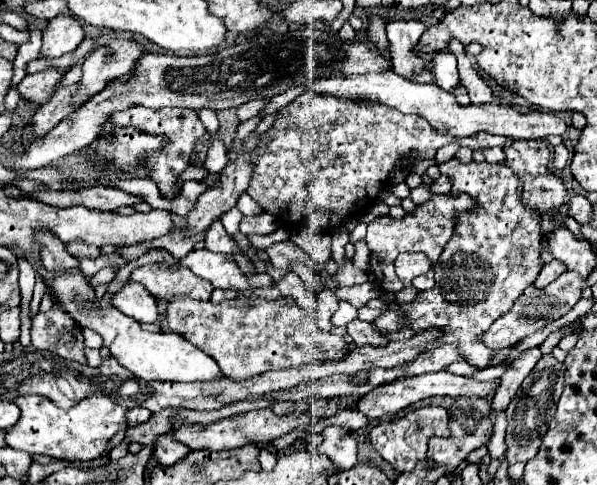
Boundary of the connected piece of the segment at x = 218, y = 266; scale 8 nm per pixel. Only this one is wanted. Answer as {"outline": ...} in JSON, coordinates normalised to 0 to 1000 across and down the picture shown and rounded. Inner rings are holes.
{"outline":[[[343,511],[317,520],[300,544],[323,557],[330,569],[350,577],[360,594],[414,598],[417,590],[454,590],[457,586],[454,569],[444,561],[410,573],[390,536],[380,536],[377,524],[350,520]],[[430,569],[434,569],[434,586],[430,586]]]}

